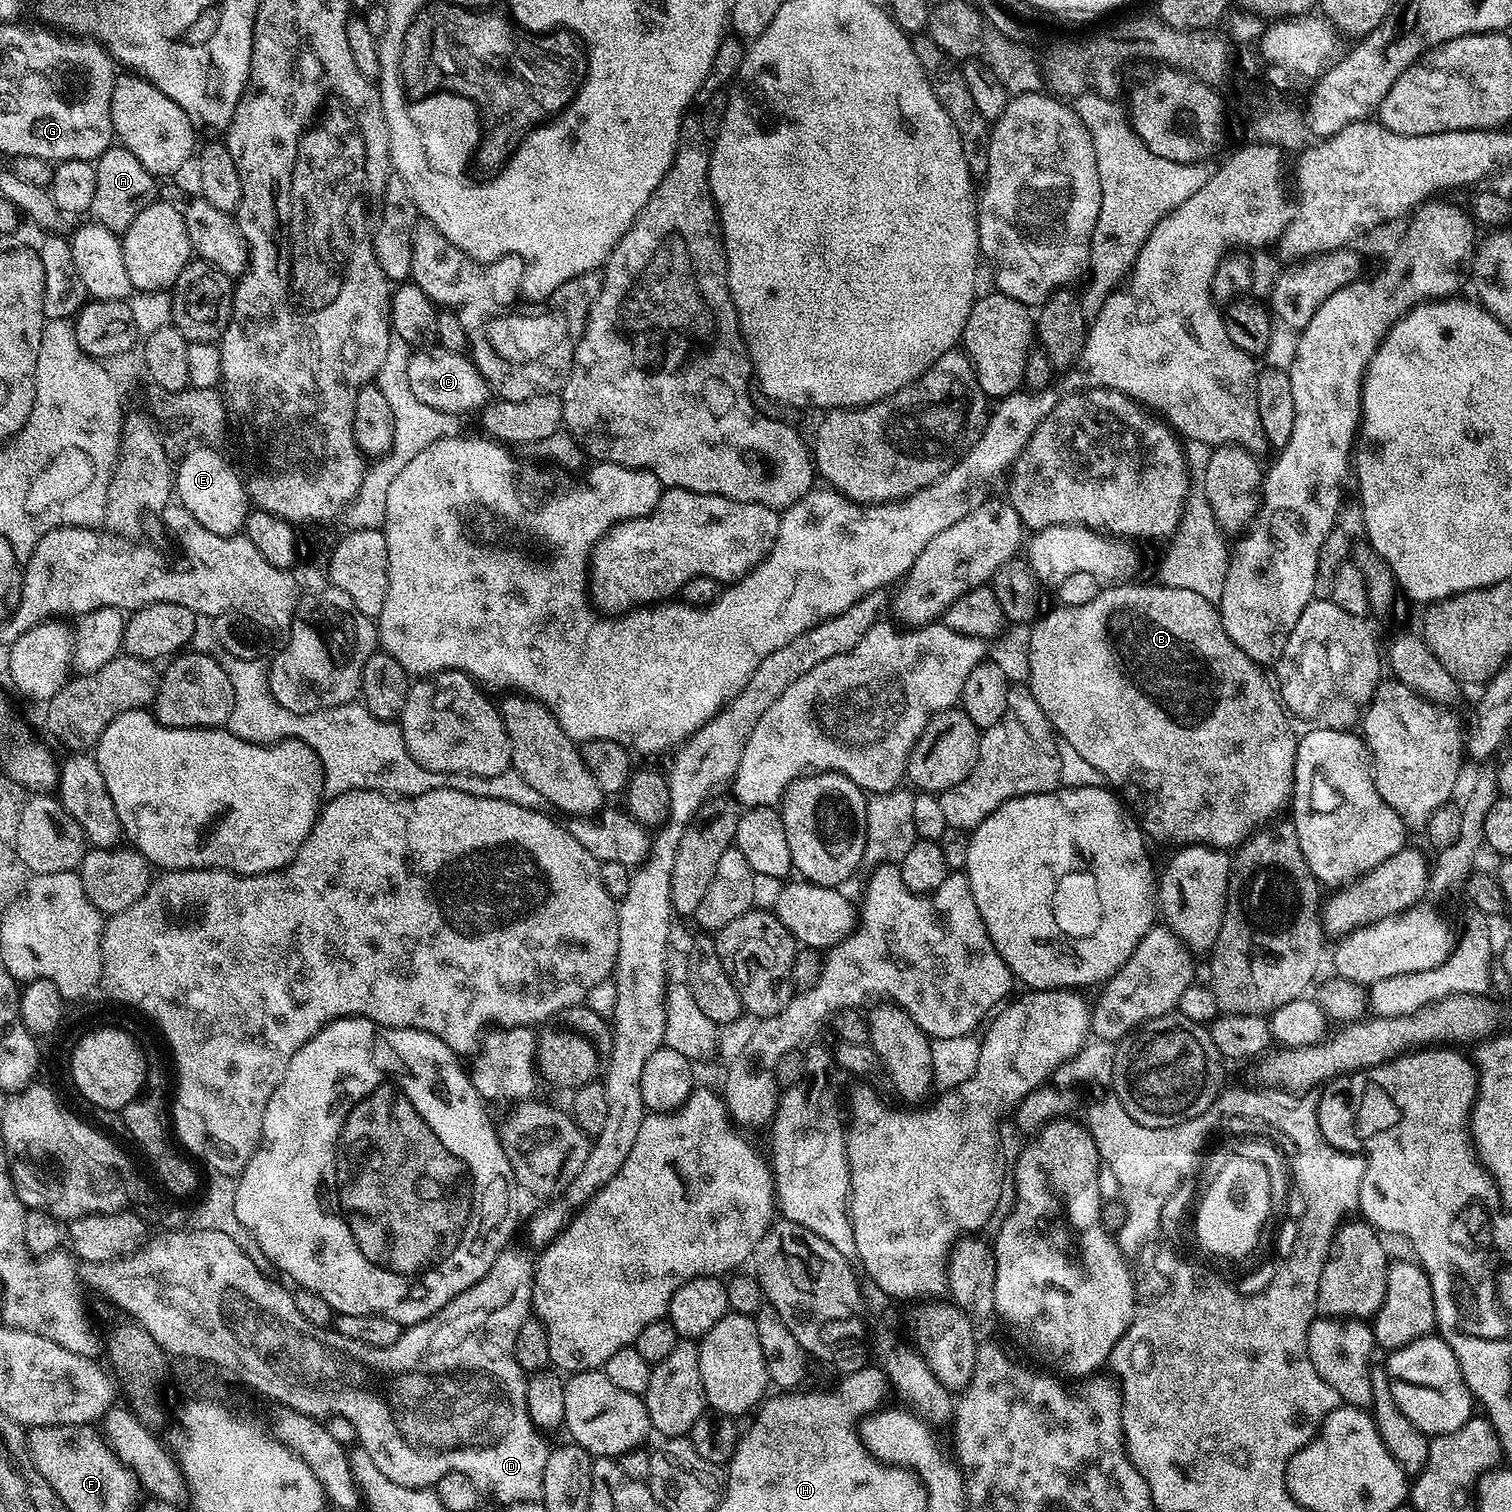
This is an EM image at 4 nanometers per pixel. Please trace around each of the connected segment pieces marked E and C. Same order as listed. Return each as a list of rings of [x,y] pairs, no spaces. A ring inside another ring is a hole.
[[[196,446],[185,451],[179,457],[174,468],[174,496],[178,503],[206,530],[214,530],[214,534],[235,536],[244,527],[244,519],[250,511],[250,501],[245,481],[228,465],[228,460],[212,446]],[[204,447],[204,448],[200,448]],[[193,451],[193,452],[192,452]],[[180,463],[180,465],[178,464]]]
[[[433,346],[427,350],[413,351],[408,366],[408,378],[410,380],[410,390],[414,390],[418,402],[426,402],[426,406],[434,406],[434,410],[449,412],[455,416],[463,417],[464,412],[479,413],[480,409],[490,400],[490,385],[480,371],[476,369],[475,363],[467,355],[451,353],[439,346]]]

